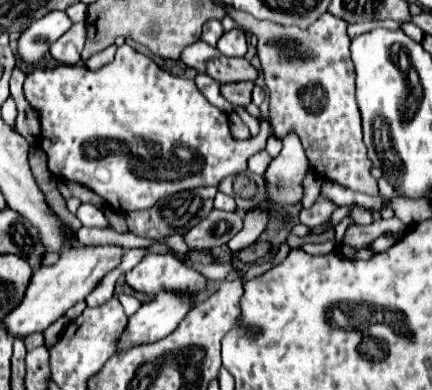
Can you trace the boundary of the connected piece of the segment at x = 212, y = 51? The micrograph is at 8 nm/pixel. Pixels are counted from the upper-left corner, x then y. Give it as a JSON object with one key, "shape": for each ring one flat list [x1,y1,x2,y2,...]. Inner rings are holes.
{"shape":[[198,40,182,52,182,62,202,74,212,76,220,84,240,82,240,80,256,80,258,72,246,58,224,58,218,48,208,46]]}

